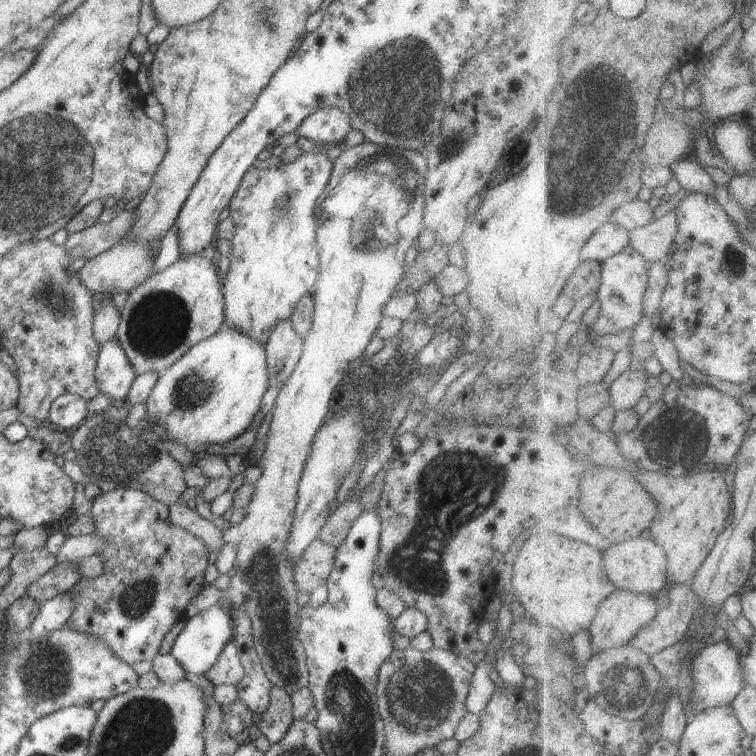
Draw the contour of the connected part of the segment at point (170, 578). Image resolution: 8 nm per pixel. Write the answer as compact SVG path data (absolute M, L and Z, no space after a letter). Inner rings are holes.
M121 487L116 488L113 491L104 491L101 495L98 495L93 499L92 508L90 512L96 521L97 528L94 531L94 534L98 533L105 542L105 546L98 555L102 555L105 560L104 570L102 574L99 574L96 578L89 579L82 577L71 589L70 591L73 594L73 601L75 602L75 609L72 613L72 616L67 620L68 626L76 627L78 630L84 631L87 635L92 635L98 638L101 638L105 645L109 649L112 649L112 652L124 662L128 664L136 664L136 662L142 662L142 660L150 660L156 658L158 655L158 650L164 640L166 633L178 620L185 616L185 610L188 606L188 603L196 596L200 589L204 588L204 571L209 565L208 557L209 550L206 548L205 542L196 538L193 534L190 534L187 530L176 526L174 523L168 520L168 508L165 504L162 504L160 501L155 501L147 492L144 492L140 489L133 489L132 487Z

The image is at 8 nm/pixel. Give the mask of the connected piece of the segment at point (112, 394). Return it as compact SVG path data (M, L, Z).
M118 340L100 345L95 379L102 394L110 397L113 402L124 400L137 375Z

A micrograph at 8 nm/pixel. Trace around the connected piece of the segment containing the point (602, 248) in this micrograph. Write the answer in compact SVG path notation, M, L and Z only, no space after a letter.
M607 223L600 228L600 234L584 248L584 260L606 262L619 252L626 250L632 242L631 230L616 223Z

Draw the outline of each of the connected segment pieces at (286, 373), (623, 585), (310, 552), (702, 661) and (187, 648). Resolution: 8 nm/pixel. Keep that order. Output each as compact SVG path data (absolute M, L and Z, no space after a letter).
M290 320L279 322L269 336L269 341L265 344L265 351L267 352L269 387L282 386L296 368L303 353L302 337L294 330Z
M634 538L624 544L616 544L606 552L606 566L608 576L612 578L616 586L622 590L633 590L637 593L652 593L658 596L670 587L667 580L669 576L669 556L660 544L656 544L650 538Z
M317 538L311 542L294 567L297 590L310 595L315 588L326 584L336 553L337 547L323 540Z
M721 634L693 658L691 666L695 677L695 687L693 688L695 695L694 715L716 707L731 705L745 689L746 682L741 655L734 649L734 645Z
M213 604L196 616L186 617L186 625L176 638L171 653L174 658L180 661L189 678L204 675L207 670L210 670L216 664L224 647L233 638L235 628L233 618L232 607L227 609L218 604Z

